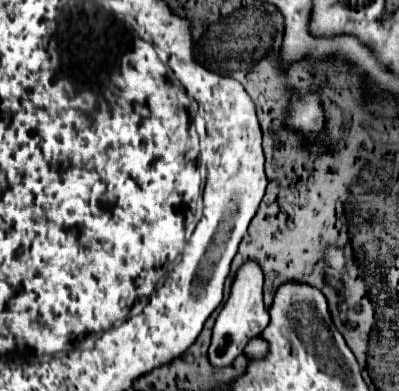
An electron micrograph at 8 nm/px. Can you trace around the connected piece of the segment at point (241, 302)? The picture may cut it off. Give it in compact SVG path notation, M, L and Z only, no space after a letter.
M246 261L236 271L232 287L230 287L230 297L214 323L214 335L212 335L212 345L210 345L210 363L212 365L216 365L216 367L230 365L244 351L248 341L252 337L258 337L266 329L270 317L262 303L262 283L264 283L264 273L256 261Z

